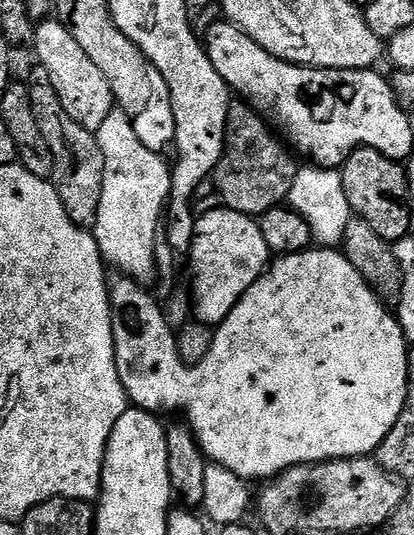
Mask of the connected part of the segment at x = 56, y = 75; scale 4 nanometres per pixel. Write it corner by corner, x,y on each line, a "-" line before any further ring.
48,17
35,24
36,55
39,66
50,73
50,85
54,85
54,90
58,92
58,101
62,101
62,109
78,121
87,131
95,133
106,121
106,117
114,109
114,100
110,93
110,85
106,77
102,77
102,72
86,57
82,45
70,37
68,28
64,27
55,18

